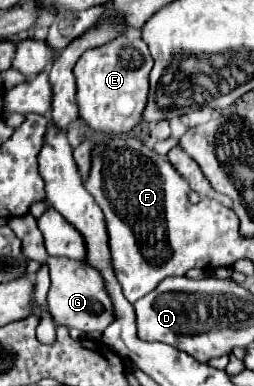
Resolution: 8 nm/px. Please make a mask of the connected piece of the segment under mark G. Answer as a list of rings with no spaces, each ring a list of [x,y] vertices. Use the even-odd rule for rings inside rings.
[[[47,257],[51,271],[51,289],[49,289],[49,311],[59,325],[75,327],[85,333],[103,333],[111,321],[115,321],[115,309],[111,309],[111,297],[107,297],[107,287],[99,277],[97,269],[91,265],[83,265],[79,261],[71,261],[65,257]]]

